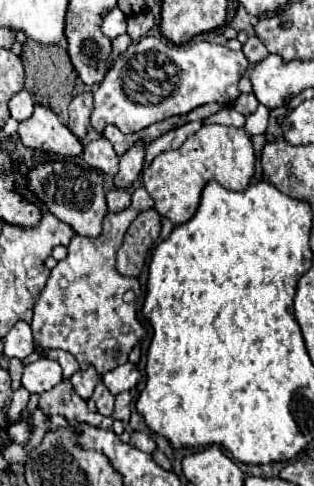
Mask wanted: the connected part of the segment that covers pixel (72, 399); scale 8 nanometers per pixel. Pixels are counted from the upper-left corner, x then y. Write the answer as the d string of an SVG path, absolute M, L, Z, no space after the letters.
M68 379L60 381L54 389L42 393L38 399L38 409L42 409L46 417L62 415L70 423L76 423L76 421L88 423L92 427L104 427L106 431L112 431L112 423L114 423L112 417L104 417L100 413L90 413L86 409L86 401L74 393Z

